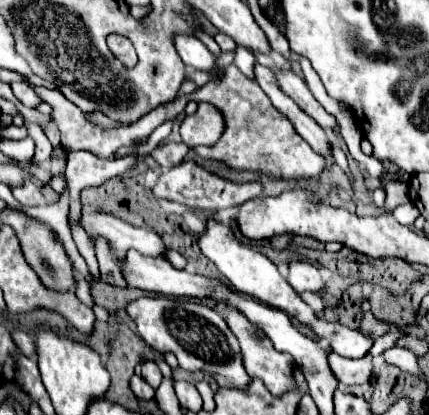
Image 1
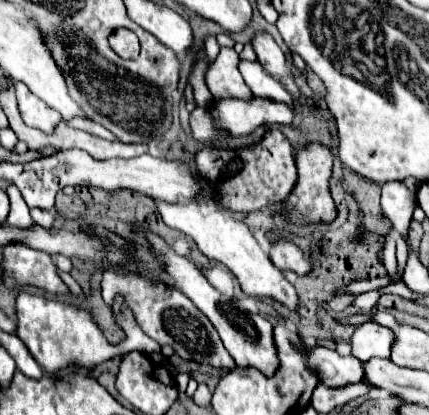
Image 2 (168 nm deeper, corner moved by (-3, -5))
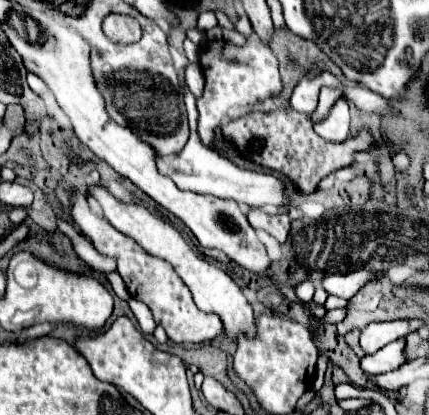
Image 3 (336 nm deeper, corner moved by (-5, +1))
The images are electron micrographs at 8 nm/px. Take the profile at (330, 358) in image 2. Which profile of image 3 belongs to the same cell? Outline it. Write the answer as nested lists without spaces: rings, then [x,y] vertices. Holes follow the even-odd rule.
[[[399,338],[397,342],[391,342],[383,350],[375,352],[373,356],[365,356],[361,360],[361,368],[367,374],[385,374],[391,370],[397,370],[401,364],[405,364],[405,338]]]

